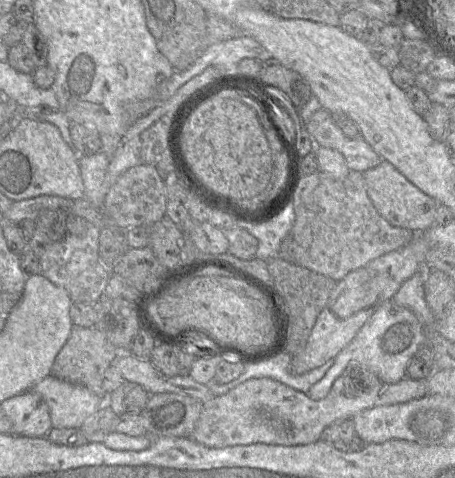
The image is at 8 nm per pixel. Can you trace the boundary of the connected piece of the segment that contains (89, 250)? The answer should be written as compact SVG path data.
M90 226L85 235L66 235L62 240L51 242L40 257L40 274L63 288L72 302L95 304L104 295L111 270L104 264L99 255L100 231L101 226Z

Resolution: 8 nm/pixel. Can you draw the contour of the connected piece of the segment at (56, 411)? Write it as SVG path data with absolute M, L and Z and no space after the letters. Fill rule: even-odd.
M52 375L37 382L30 390L46 402L53 428L80 428L106 399L82 385Z

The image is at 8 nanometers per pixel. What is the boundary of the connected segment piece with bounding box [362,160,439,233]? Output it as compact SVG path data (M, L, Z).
M382 160L362 173L366 192L377 212L391 225L421 233L435 224L438 202L412 184L391 163Z

